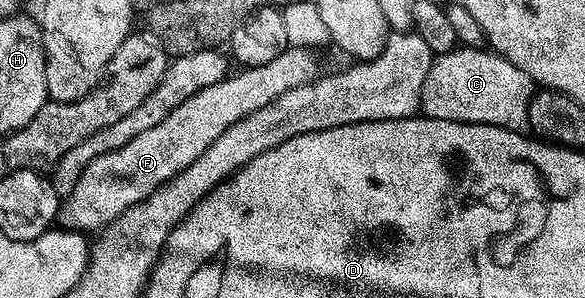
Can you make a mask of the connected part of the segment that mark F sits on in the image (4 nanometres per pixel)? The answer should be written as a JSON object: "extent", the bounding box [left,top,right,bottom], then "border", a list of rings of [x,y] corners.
{"extent":[56,46,319,234],"border":[[[290,46],[272,62],[254,68],[242,67],[237,70],[241,72],[234,76],[233,73],[226,75],[225,79],[215,82],[215,86],[207,86],[187,98],[187,102],[179,102],[179,106],[175,106],[167,118],[159,122],[159,126],[151,126],[151,130],[135,134],[127,146],[99,154],[99,158],[92,160],[83,174],[79,174],[71,194],[58,203],[56,223],[66,232],[82,234],[96,233],[106,228],[111,221],[119,218],[119,214],[123,214],[123,210],[135,206],[191,162],[195,162],[199,154],[203,154],[203,150],[207,150],[207,146],[219,134],[223,134],[227,126],[267,106],[267,102],[287,89],[303,86],[314,79],[319,69],[313,56],[310,49]]]}

